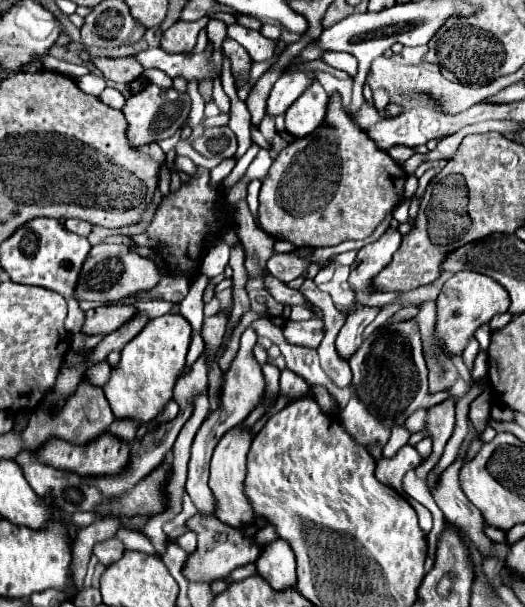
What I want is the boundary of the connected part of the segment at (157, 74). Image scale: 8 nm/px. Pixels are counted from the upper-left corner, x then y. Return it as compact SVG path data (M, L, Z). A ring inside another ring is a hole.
M146 69L142 73L142 77L148 79L150 83L156 83L158 87L172 87L172 79L164 71L160 71L160 69Z

